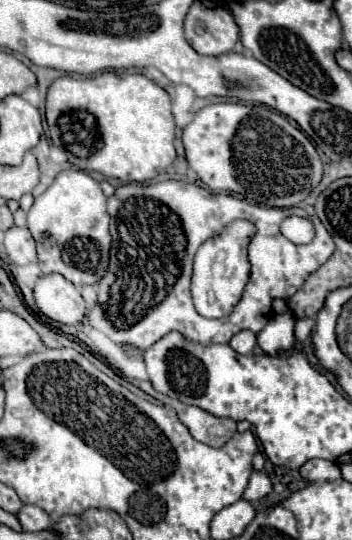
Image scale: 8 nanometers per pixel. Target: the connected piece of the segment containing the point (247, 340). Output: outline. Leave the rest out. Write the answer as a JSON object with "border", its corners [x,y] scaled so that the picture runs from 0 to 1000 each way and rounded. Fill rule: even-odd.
{"border":[[[679,613],[673,620],[662,620],[662,628],[651,631],[651,639],[662,643],[662,650],[673,650],[679,657],[702,657],[719,650],[724,643],[724,617],[719,613]]]}

